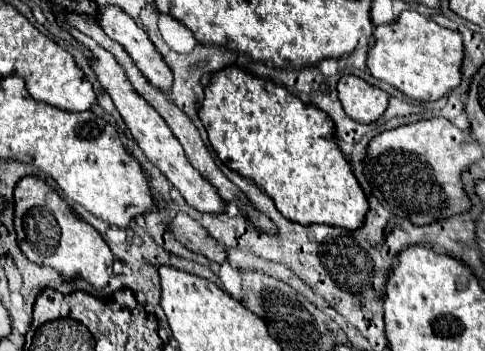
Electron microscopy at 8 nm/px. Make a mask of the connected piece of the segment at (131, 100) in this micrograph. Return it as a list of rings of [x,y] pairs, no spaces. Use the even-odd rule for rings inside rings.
[[[58,21],[58,25],[60,25],[64,31],[68,31],[70,35],[74,35],[78,41],[82,41],[82,43],[92,51],[92,55],[94,55],[94,61],[90,61],[92,71],[96,73],[98,81],[102,83],[102,87],[104,87],[104,89],[108,91],[108,95],[112,97],[116,109],[120,111],[122,119],[126,121],[126,125],[128,125],[130,133],[134,135],[136,143],[140,145],[140,149],[144,151],[144,155],[146,155],[146,157],[168,177],[168,181],[180,191],[180,195],[186,199],[186,203],[188,203],[190,207],[198,209],[198,211],[204,211],[204,213],[224,213],[226,207],[228,207],[228,203],[222,201],[220,195],[218,195],[218,191],[216,191],[214,187],[210,187],[210,183],[190,165],[188,157],[184,155],[182,145],[178,143],[178,139],[174,137],[174,133],[170,131],[170,127],[166,125],[166,121],[158,115],[158,111],[156,111],[150,103],[144,101],[144,97],[140,97],[140,95],[132,89],[128,77],[124,75],[124,71],[120,69],[120,65],[114,61],[114,57],[110,57],[110,53],[108,53],[106,49],[102,49],[98,43],[94,43],[90,37],[78,33],[78,29],[72,29],[72,27],[66,25],[64,21]]]

